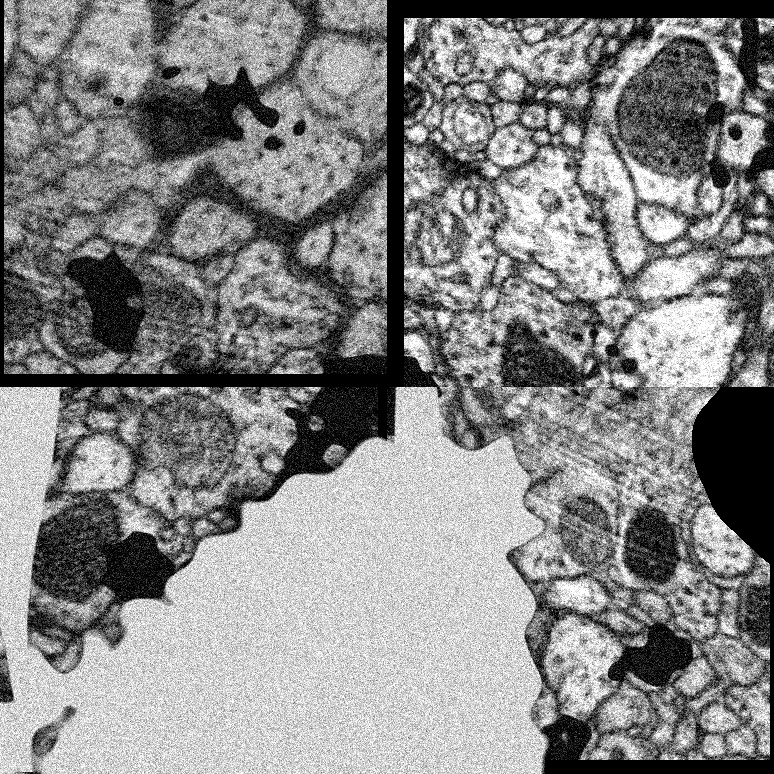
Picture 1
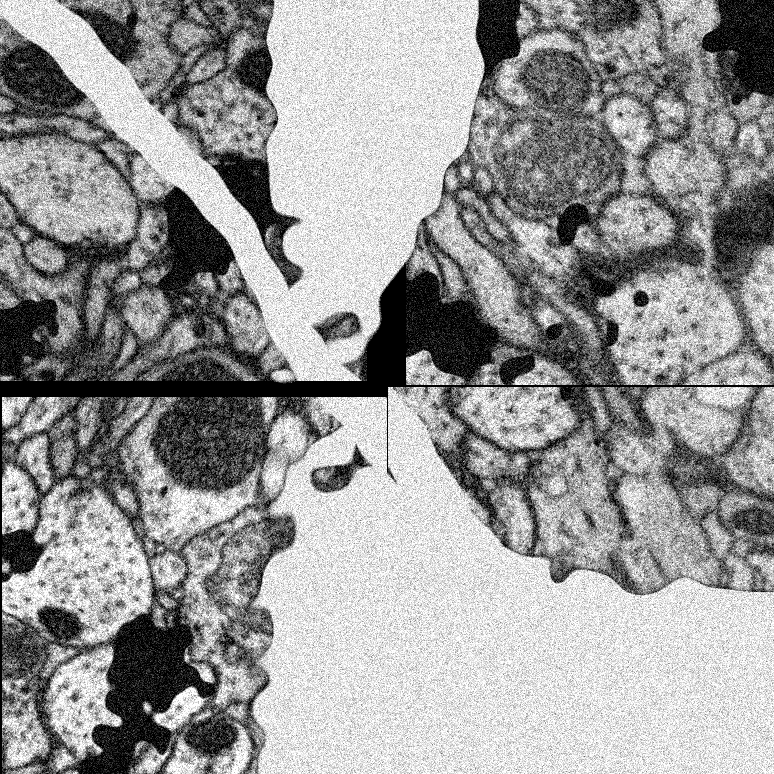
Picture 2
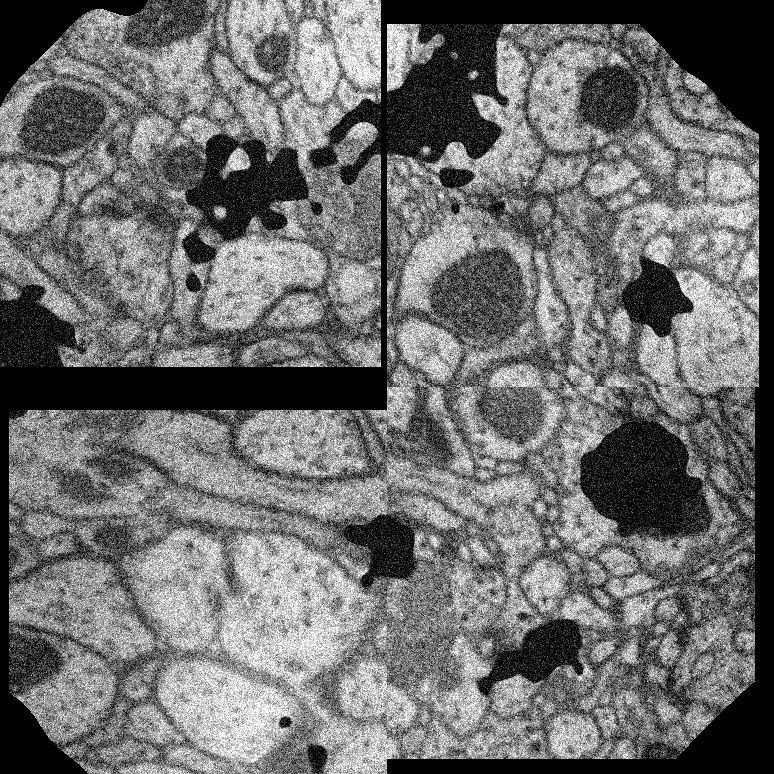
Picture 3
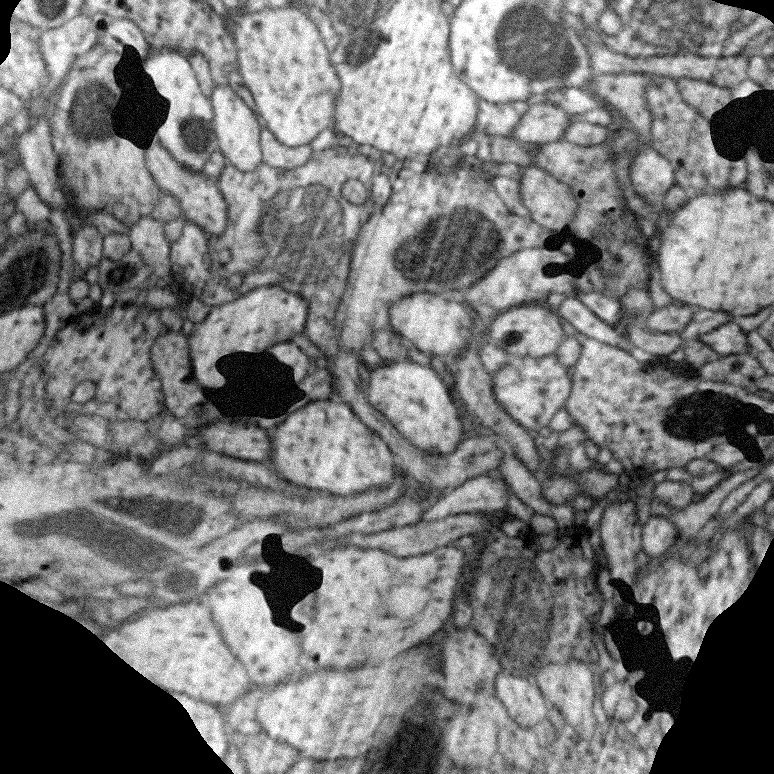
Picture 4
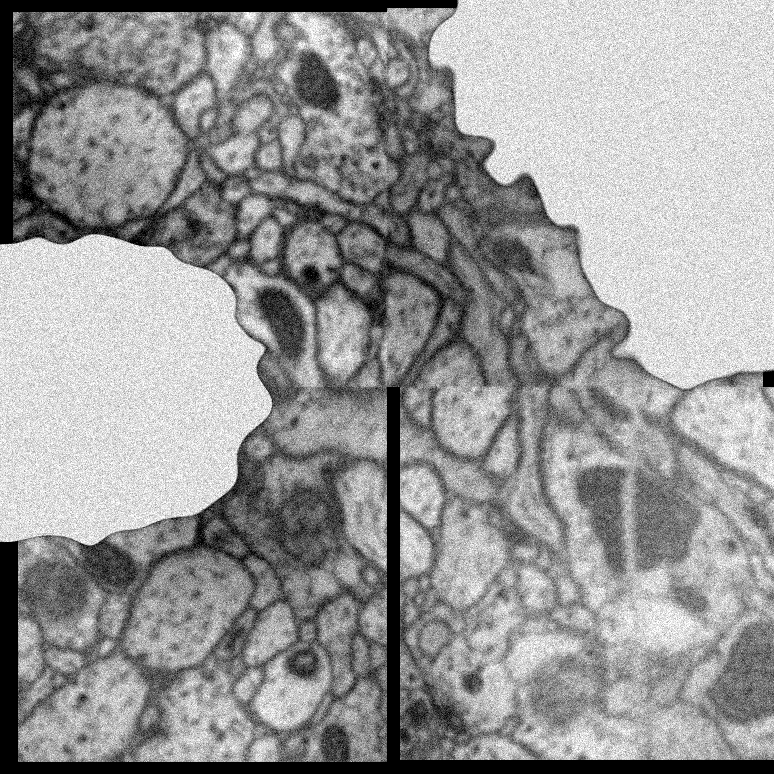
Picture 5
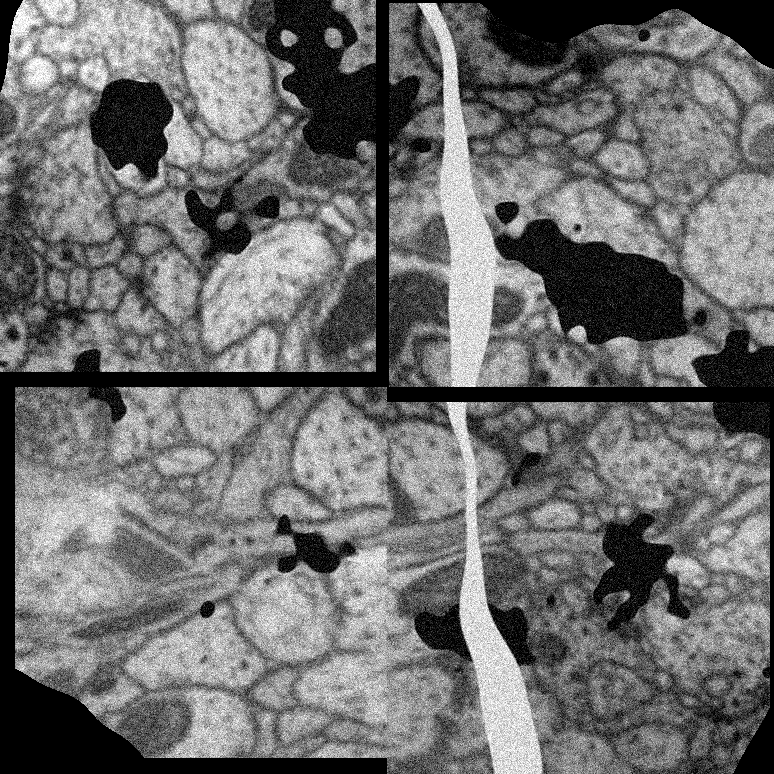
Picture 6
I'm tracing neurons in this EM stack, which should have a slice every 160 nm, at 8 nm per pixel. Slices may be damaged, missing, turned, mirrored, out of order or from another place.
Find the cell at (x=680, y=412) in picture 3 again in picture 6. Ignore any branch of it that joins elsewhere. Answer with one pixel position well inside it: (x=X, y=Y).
(x=770, y=327)

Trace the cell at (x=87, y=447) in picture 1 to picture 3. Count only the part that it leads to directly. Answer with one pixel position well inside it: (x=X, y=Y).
(x=436, y=352)

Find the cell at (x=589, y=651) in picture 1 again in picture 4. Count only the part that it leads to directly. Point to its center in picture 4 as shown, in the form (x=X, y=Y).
(x=230, y=338)

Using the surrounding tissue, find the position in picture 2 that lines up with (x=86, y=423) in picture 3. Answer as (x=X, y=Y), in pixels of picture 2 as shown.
(x=609, y=569)

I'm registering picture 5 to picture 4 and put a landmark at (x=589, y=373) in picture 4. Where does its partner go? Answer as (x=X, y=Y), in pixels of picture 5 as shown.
(x=316, y=208)

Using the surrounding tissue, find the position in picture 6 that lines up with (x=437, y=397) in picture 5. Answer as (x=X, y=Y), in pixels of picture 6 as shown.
(x=345, y=411)

